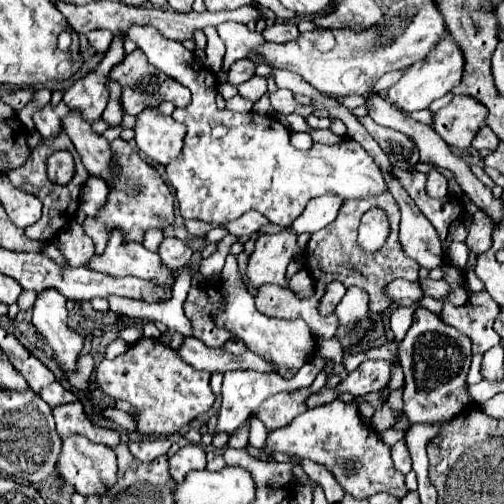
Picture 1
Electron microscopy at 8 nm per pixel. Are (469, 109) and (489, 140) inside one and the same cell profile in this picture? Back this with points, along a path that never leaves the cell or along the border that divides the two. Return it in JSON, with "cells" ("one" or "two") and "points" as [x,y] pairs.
{"cells":"two","points":[[471,149],[472,139],[474,139],[474,137],[477,135],[477,132],[482,128],[482,125],[485,124]]}

